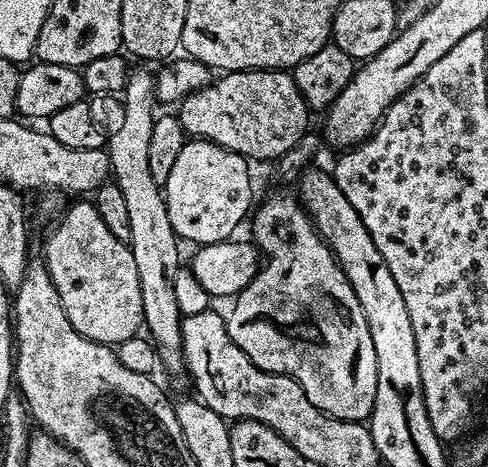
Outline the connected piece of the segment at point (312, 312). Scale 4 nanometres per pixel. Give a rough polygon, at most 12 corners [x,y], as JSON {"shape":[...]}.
{"shape":[[298,196],[254,210],[266,260],[226,314],[258,369],[366,422],[365,311]]}

